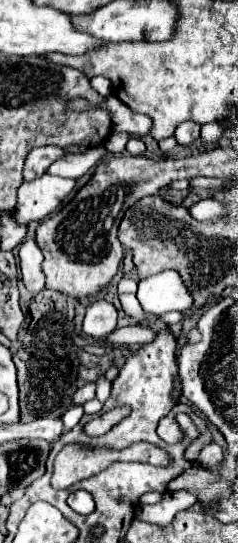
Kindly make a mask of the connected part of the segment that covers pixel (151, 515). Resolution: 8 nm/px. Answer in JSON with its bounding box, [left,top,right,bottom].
[138,491,196,527]

